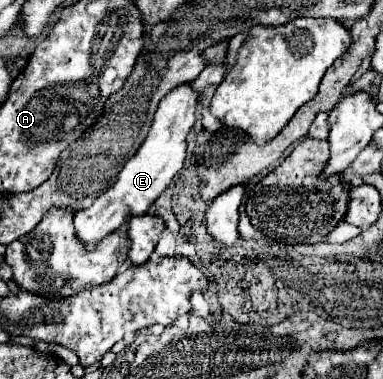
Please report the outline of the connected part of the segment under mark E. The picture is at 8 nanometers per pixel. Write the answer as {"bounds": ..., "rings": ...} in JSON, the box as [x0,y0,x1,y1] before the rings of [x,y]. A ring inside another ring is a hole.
{"bounds":[73,83,199,249],"rings":[[[181,83],[173,87],[161,99],[145,143],[137,149],[137,155],[133,155],[129,163],[125,163],[125,167],[117,175],[117,181],[105,193],[101,193],[91,207],[77,211],[73,219],[75,231],[89,249],[93,249],[105,235],[119,229],[127,217],[147,213],[149,205],[167,189],[171,179],[181,171],[187,149],[187,133],[195,125],[197,97],[199,93],[191,87],[191,83]]]}

